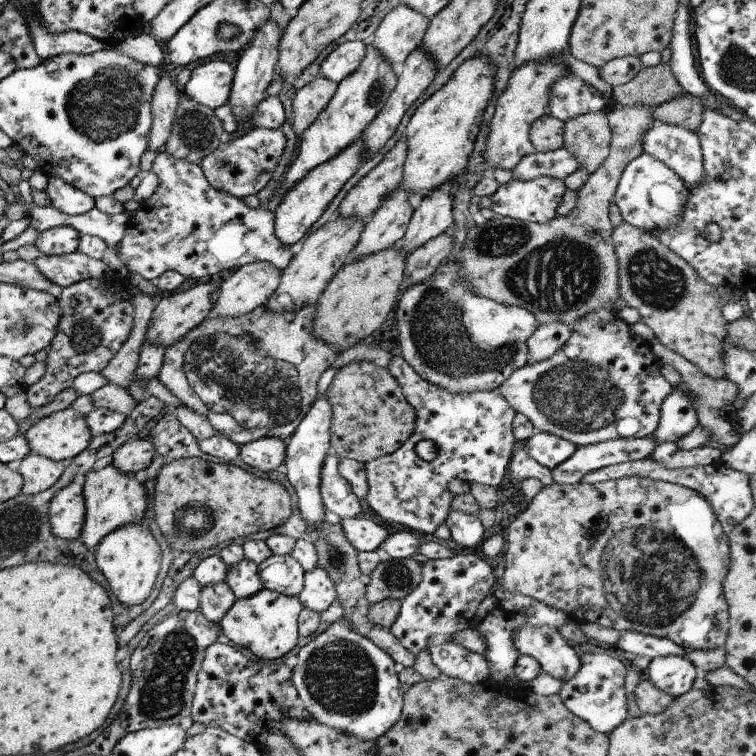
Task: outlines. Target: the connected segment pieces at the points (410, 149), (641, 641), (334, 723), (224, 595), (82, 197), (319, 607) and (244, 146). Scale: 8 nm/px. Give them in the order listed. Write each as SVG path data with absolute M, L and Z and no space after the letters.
M474 57L463 62L445 82L445 85L431 94L416 109L416 112L413 112L413 116L407 122L403 136L406 145L406 158L402 165L402 180L399 188L402 192L415 197L415 202L435 188L442 188L449 184L456 175L463 171L471 153L474 139L478 134L478 125L483 110L486 108L488 99L492 96L493 78L494 67L490 64L490 61L486 57Z
M627 631L619 636L613 647L633 654L633 656L665 657L668 655L684 656L687 649L681 648L672 641L665 638L658 638L652 635L643 635L634 631Z
M337 620L325 632L317 634L311 642L301 646L297 652L297 664L292 668L292 686L303 703L305 716L359 741L375 743L397 723L402 712L404 703L403 692L399 689L397 679L398 665L387 653L361 635L361 632L351 632L350 627Z
M224 582L205 586L200 590L197 611L208 621L219 623L227 610L236 602L235 596Z
M48 177L43 191L49 197L50 206L65 215L81 215L94 208L93 198L63 183L58 177Z
M316 567L304 572L302 590L297 598L301 607L320 614L336 599L336 591L327 574Z
M253 127L235 140L220 143L198 166L209 186L243 200L247 196L256 195L266 186L283 153L284 145L285 138L278 129Z

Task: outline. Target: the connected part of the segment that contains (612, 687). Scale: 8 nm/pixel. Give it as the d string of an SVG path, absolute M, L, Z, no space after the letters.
M597 651L579 653L578 660L579 670L571 679L562 682L558 696L571 714L583 720L594 732L608 736L629 718L623 686L628 670L619 660Z

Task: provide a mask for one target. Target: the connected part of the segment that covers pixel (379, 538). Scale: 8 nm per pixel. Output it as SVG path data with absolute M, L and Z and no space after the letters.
M362 515L341 518L345 539L355 551L375 551L388 538L387 530Z

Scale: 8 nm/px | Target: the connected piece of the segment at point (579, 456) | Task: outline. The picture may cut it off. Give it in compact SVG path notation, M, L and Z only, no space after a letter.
M648 437L639 439L610 439L593 445L577 447L576 452L569 456L567 460L555 466L551 471L552 483L570 486L578 484L589 472L607 467L608 465L617 465L626 461L637 461L650 456L656 445Z

